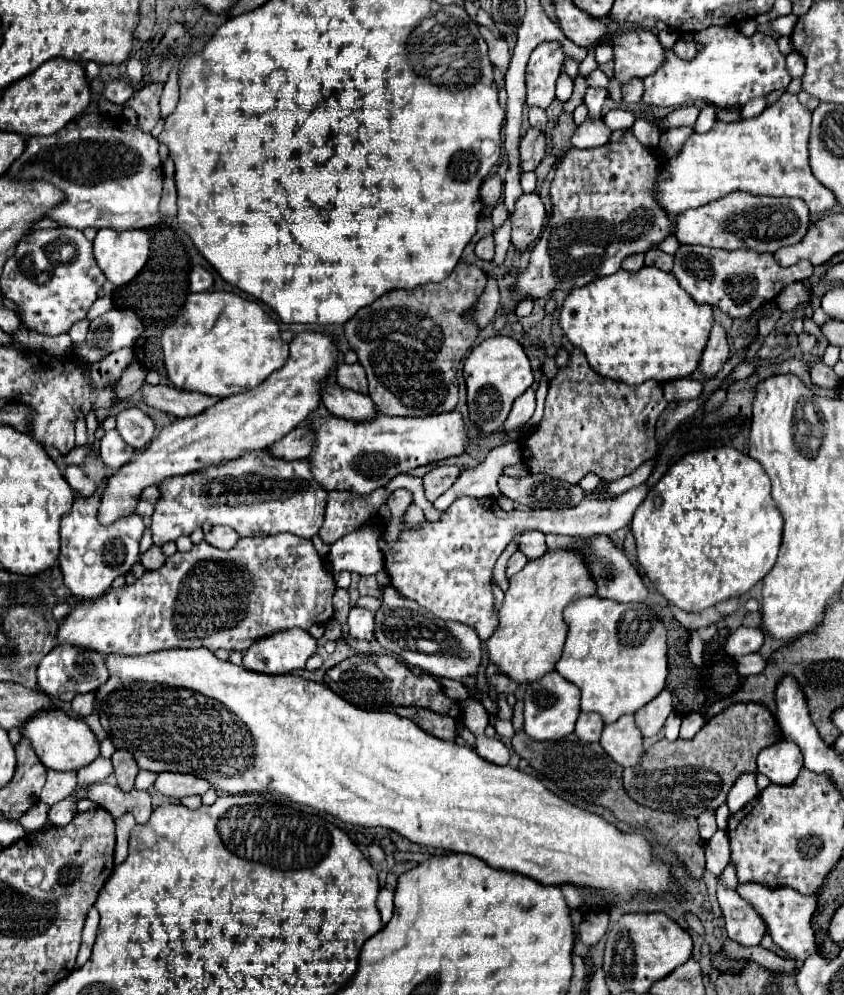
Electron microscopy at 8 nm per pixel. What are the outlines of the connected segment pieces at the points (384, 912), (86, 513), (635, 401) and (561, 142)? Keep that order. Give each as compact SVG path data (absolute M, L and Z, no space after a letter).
M381 890L379 892L379 898L377 898L377 908L379 908L379 914L383 918L383 922L387 924L391 920L391 914L393 914L393 892L391 890Z
M99 486L91 498L75 496L71 512L61 520L59 566L63 570L65 586L71 590L75 598L81 600L99 598L111 588L111 582L117 576L127 574L131 570L131 566L137 562L139 540L145 530L143 520L137 514L119 518L119 522L111 526L99 526L99 522L95 522L95 510L99 508L97 498L99 494L103 494L103 486Z
M575 348L569 354L569 362L559 368L549 382L543 418L539 426L523 438L523 460L529 472L547 474L569 484L577 484L587 472L599 474L605 482L613 482L619 476L629 474L629 468L625 466L627 462L613 462L627 458L619 454L643 454L641 462L647 460L647 454L655 456L659 448L655 424L665 408L667 400L659 382L647 380L639 386L629 386L625 382L603 378L591 370L585 354Z
M561 112L561 118L559 118L559 124L555 126L553 130L553 148L555 148L555 156L557 156L557 162L559 158L563 158L563 150L571 148L571 142L569 138L573 136L575 132L575 124L573 124L573 116Z

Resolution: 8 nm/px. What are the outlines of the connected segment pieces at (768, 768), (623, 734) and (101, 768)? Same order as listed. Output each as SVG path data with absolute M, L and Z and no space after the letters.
M779 740L757 756L757 772L765 774L773 784L791 786L803 768L803 754L795 742Z
M623 716L619 722L607 724L601 734L601 746L623 768L631 768L641 762L645 754L645 738L635 724L633 716Z
M98 757L89 766L77 771L77 790L87 784L102 782L112 772L111 758Z

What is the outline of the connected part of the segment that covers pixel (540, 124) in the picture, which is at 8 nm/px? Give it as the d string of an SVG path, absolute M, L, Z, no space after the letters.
M531 108L529 110L529 124L531 124L531 128L537 128L537 130L545 132L547 130L547 114L545 114L545 110Z

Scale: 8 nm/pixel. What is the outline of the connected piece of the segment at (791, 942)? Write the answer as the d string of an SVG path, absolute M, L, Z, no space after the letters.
M759 882L737 884L737 892L743 898L747 898L755 906L755 910L759 910L759 914L767 922L771 938L785 952L789 952L797 962L805 962L811 954L817 952L815 930L811 926L811 918L813 918L813 912L817 908L817 892L815 894L799 894L797 890L787 888L787 886L783 886L783 888L769 888L769 886L759 884Z

